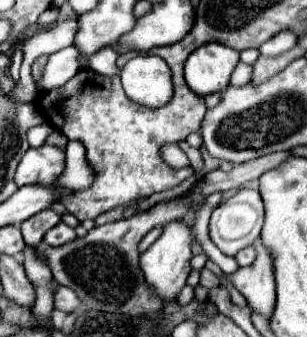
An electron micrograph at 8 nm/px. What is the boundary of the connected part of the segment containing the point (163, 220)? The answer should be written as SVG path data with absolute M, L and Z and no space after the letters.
M273 152L269 156L261 156L257 160L249 160L243 164L233 166L233 170L223 172L221 168L209 172L203 176L197 184L189 188L187 194L175 200L165 200L155 204L153 208L135 214L125 220L117 220L111 224L95 226L91 232L87 232L83 238L75 238L69 244L57 246L57 248L47 248L43 250L43 256L47 258L55 282L71 288L81 302L85 302L93 310L103 310L103 312L121 312L129 316L155 316L155 312L161 310L163 302L155 294L155 290L145 282L143 270L139 266L139 242L141 238L155 226L163 226L175 220L181 220L185 216L193 214L193 206L203 204L205 198L213 192L227 192L231 188L237 188L249 180L257 180L263 172L275 168L281 164L289 152Z

